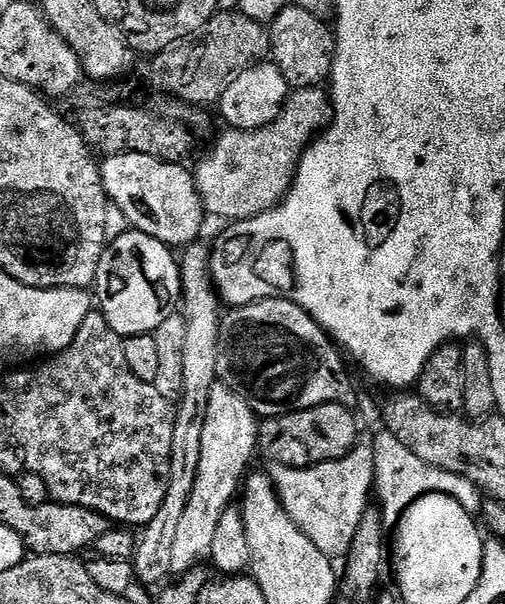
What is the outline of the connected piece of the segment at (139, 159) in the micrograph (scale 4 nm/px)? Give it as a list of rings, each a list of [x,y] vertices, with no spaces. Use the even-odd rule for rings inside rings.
[[[124,152],[118,156],[106,156],[100,161],[101,185],[105,187],[106,197],[111,201],[112,207],[117,208],[125,216],[126,225],[130,229],[147,234],[159,242],[169,245],[170,249],[177,250],[188,246],[198,239],[201,227],[207,221],[207,213],[202,207],[201,196],[197,193],[194,175],[185,169],[181,162],[170,162],[151,158],[147,154]]]

